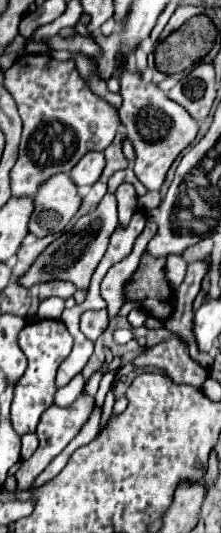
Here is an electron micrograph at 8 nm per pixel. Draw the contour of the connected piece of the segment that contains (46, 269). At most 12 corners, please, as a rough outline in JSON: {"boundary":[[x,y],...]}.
{"boundary":[[107,193],[55,239],[17,283],[89,287],[117,227]]}

